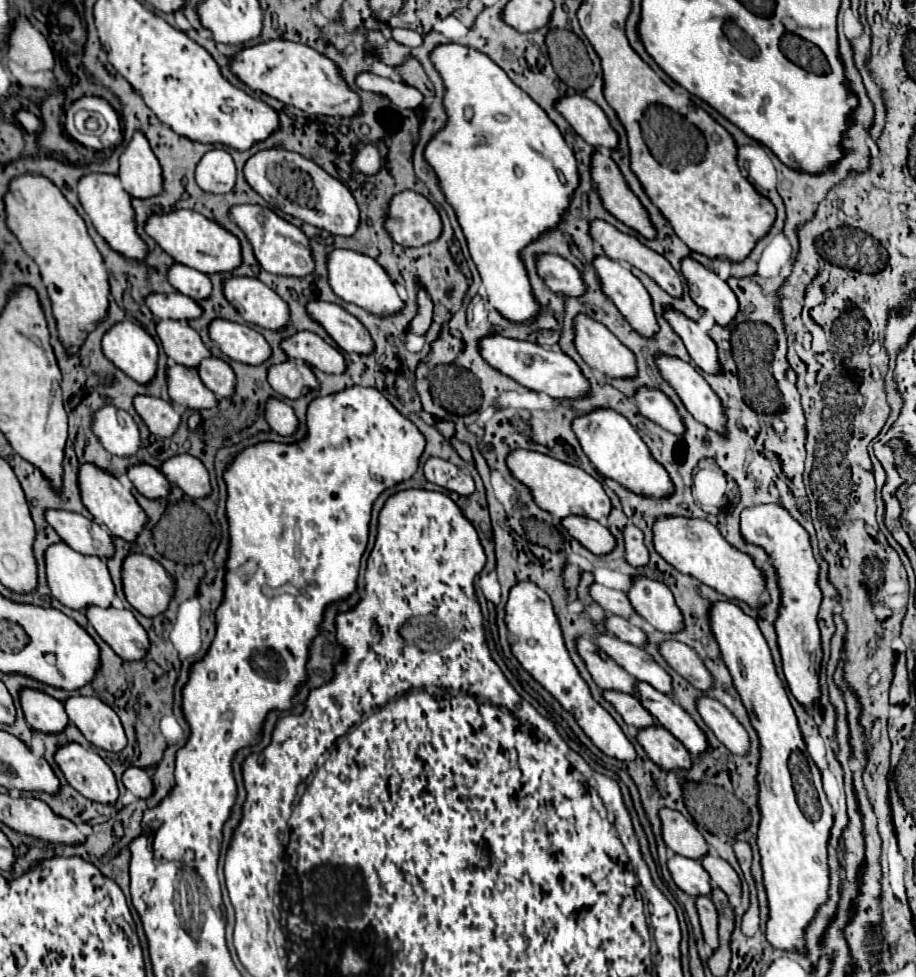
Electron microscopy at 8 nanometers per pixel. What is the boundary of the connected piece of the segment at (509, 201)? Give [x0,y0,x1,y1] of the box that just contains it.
[425,45,579,323]

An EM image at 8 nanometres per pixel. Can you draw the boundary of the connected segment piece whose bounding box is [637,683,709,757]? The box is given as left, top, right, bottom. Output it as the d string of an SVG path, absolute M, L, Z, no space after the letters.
M637 683L637 691L641 691L639 701L643 707L659 721L661 727L671 731L687 747L687 751L691 751L691 755L701 757L707 753L709 743L705 733L679 703L675 703L669 695L661 695L647 683Z

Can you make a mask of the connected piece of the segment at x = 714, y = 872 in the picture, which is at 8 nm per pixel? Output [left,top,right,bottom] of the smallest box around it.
[701,855,741,907]

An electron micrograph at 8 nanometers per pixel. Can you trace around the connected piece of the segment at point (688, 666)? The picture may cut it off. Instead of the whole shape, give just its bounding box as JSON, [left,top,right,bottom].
[661,641,715,691]

